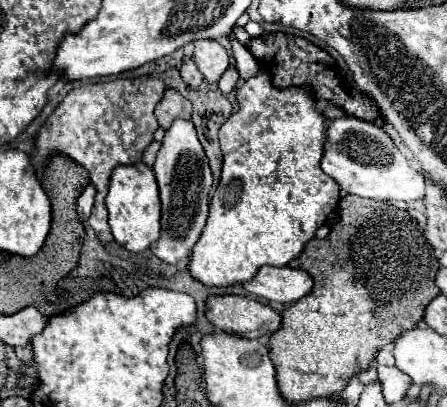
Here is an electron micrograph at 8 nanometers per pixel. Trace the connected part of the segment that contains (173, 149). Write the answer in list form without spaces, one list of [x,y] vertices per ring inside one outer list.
[[[176,119],[170,129],[166,129],[162,147],[154,163],[156,181],[162,199],[162,235],[150,247],[152,253],[164,263],[182,267],[188,263],[192,247],[200,239],[200,233],[208,217],[208,191],[212,187],[212,173],[208,167],[208,157],[198,141],[194,123],[190,119]]]

